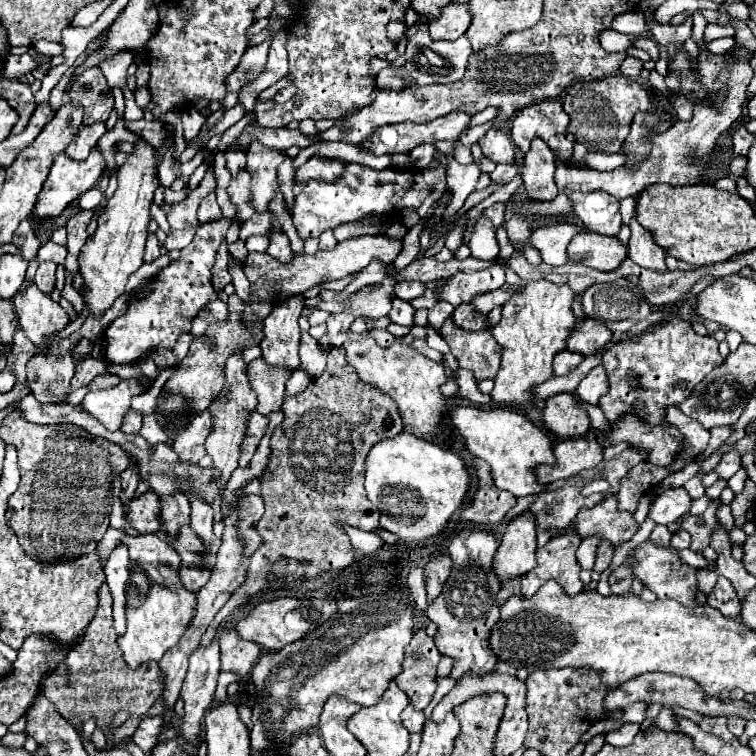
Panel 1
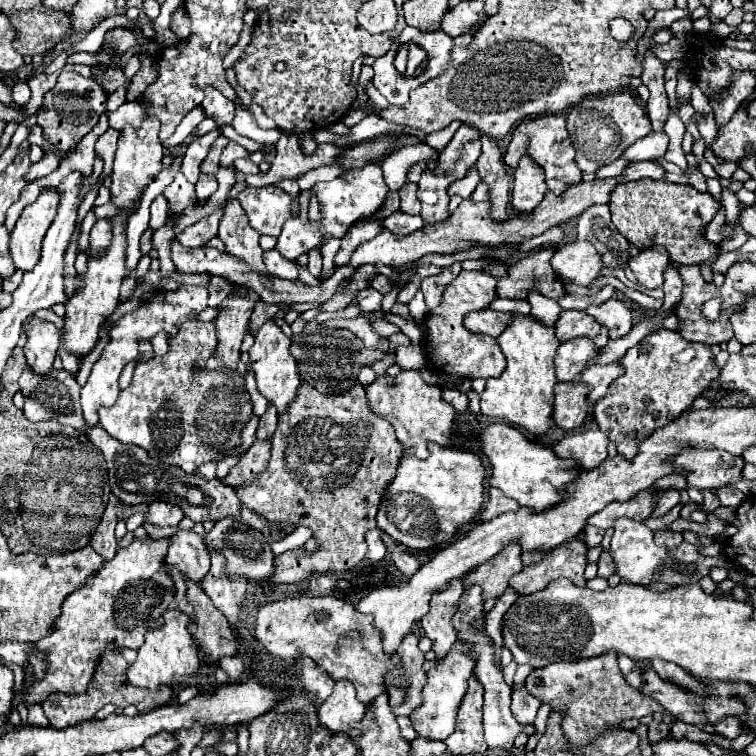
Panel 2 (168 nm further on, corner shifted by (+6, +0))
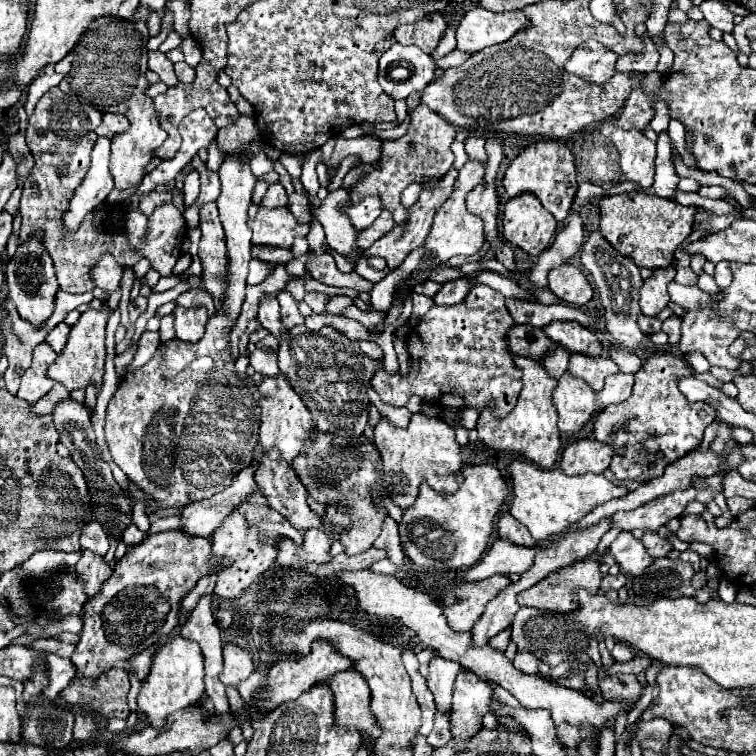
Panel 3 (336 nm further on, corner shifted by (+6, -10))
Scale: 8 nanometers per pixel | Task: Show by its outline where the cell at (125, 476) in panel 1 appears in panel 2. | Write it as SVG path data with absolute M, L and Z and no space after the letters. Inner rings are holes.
M111 496L109 498L109 504L103 512L103 518L99 522L99 526L95 528L91 540L89 540L89 546L93 550L97 550L99 556L103 556L105 560L111 560L113 554L117 552L117 544L115 544L115 524L117 524L117 518L115 518L115 510L121 502Z

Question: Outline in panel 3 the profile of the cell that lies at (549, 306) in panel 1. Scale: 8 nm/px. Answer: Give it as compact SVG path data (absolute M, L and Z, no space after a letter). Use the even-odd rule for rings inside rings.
M513 356L515 366L523 372L523 390L519 394L517 406L503 418L495 416L495 404L483 408L479 420L477 420L477 432L479 440L489 446L505 452L523 454L527 460L535 462L541 468L553 468L555 460L561 450L559 440L559 428L557 428L557 410L551 404L551 394L557 386L557 380L545 372L545 366L539 360L533 360L529 356Z

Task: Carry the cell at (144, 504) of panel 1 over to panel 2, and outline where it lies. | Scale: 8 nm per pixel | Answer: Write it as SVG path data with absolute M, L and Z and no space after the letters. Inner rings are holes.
M151 502L149 512L145 514L145 520L163 528L163 526L179 526L179 522L185 518L183 510L173 502Z

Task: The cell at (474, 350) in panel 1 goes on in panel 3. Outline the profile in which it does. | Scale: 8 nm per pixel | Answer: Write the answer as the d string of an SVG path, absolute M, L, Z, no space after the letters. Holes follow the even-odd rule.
M475 284L461 304L441 308L431 306L421 322L409 332L407 348L411 368L405 378L401 378L401 374L387 374L381 366L371 380L371 386L379 392L381 400L391 406L405 406L411 394L417 394L423 400L429 398L427 402L443 408L483 408L489 400L495 400L497 416L505 416L515 406L523 388L521 372L513 364L513 356L505 344L511 326L513 318L505 308L505 296L485 284Z

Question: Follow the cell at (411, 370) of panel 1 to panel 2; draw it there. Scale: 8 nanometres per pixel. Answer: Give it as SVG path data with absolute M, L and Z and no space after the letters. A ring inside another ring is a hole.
M403 370L395 386L387 386L385 374L379 376L371 386L367 386L367 400L371 410L391 422L395 428L397 440L403 446L403 450L413 448L417 458L427 458L429 450L427 444L435 442L439 446L449 446L451 444L451 434L453 434L453 420L455 420L455 410L451 404L441 400L441 390L437 386L427 386L417 370Z

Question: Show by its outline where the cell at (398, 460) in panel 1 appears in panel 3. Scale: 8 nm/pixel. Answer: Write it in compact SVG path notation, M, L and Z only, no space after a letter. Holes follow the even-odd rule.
M489 464L461 468L461 484L453 494L441 494L429 488L429 484L421 484L415 504L403 510L401 522L397 524L405 554L413 564L427 570L461 570L473 566L487 548L493 522L507 496L509 488L503 476Z

